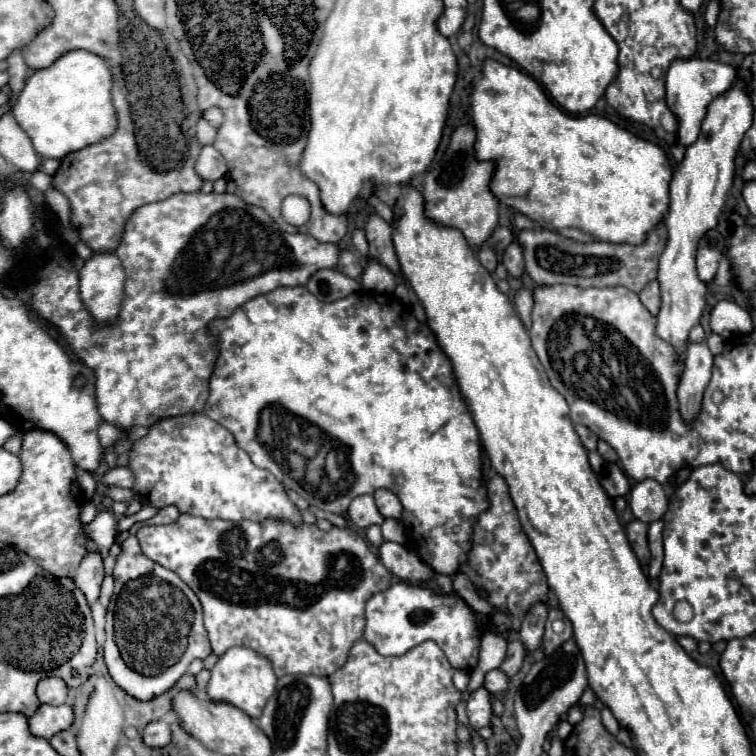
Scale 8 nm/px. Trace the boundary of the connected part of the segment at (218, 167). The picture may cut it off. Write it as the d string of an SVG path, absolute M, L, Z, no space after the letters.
M212 145L202 147L200 157L198 157L194 169L196 169L196 173L198 173L204 181L216 181L216 179L222 179L222 177L228 173L226 161L222 159L222 155L220 155Z

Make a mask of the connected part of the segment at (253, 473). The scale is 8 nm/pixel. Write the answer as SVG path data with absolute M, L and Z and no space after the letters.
M204 413L168 417L154 423L148 433L134 441L130 449L130 471L134 473L134 487L132 491L140 497L140 501L150 503L152 507L178 507L180 513L188 513L194 517L204 519L228 519L228 521L264 521L264 519L278 519L290 525L302 525L300 509L290 501L284 485L268 471L256 467L248 453L238 449L234 437L222 429L216 421L206 417Z

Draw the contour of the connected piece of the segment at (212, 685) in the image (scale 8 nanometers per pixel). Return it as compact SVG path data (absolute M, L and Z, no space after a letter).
M238 645L228 649L218 659L218 663L212 669L212 677L208 681L206 693L208 697L214 697L214 701L230 701L232 705L236 705L238 709L242 709L244 713L256 719L262 715L262 709L266 701L272 697L274 689L276 689L276 675L272 671L270 661L258 651Z

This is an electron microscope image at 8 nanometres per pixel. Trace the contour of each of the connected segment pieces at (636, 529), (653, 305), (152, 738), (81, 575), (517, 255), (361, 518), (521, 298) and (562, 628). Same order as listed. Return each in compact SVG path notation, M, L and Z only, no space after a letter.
M634 519L626 525L626 533L628 533L628 541L632 545L636 545L636 557L640 561L640 565L648 565L650 563L650 551L648 551L648 539L646 539L646 529L648 525Z
M650 281L650 283L642 289L640 301L644 303L644 307L646 307L652 315L656 315L656 313L660 311L660 285L658 285L658 281Z
M166 721L148 723L142 733L142 739L144 739L144 745L148 747L154 747L154 749L166 747L170 745L170 725Z
M86 551L84 559L80 561L78 569L76 569L76 577L74 583L76 587L82 589L82 593L88 599L88 605L96 603L98 593L100 593L100 585L104 579L104 565L102 565L102 555L98 551Z
M514 241L508 245L508 249L504 251L504 257L502 257L502 263L504 267L508 269L508 273L516 279L522 277L524 273L524 261L522 261L522 247Z
M360 495L360 497L356 497L350 503L350 507L348 507L348 517L360 529L384 523L384 517L376 509L376 503L374 503L372 495Z
M520 289L520 291L516 293L514 307L516 307L516 313L520 315L522 323L526 325L526 329L530 329L530 325L532 325L530 315L532 315L532 307L534 307L534 297L532 297L532 291L528 291L528 289Z
M550 609L548 621L546 621L546 633L544 633L544 639L542 639L544 653L552 655L568 639L572 639L570 621L566 621L566 617L560 609Z

